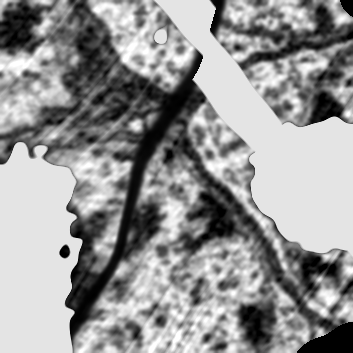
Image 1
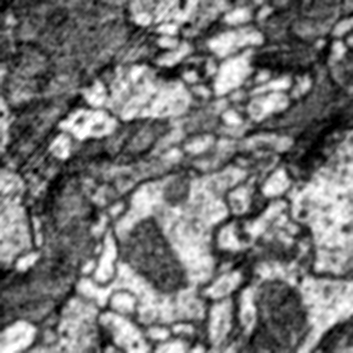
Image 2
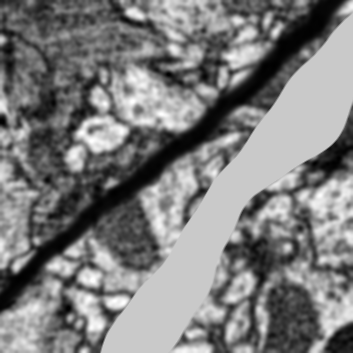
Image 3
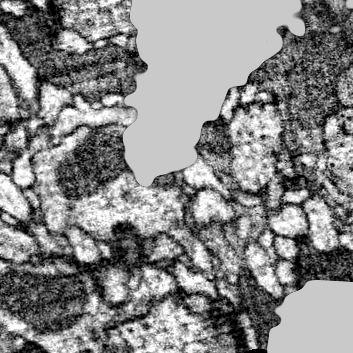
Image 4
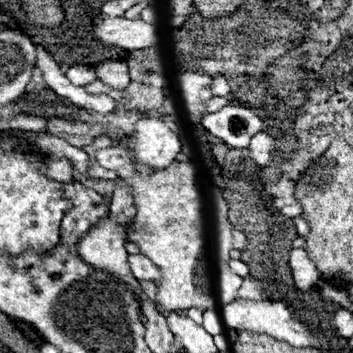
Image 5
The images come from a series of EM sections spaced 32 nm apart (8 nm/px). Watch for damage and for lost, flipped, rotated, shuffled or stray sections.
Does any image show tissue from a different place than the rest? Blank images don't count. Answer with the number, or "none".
1

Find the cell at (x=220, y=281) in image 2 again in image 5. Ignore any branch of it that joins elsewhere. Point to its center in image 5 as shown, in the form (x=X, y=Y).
(x=141, y=267)

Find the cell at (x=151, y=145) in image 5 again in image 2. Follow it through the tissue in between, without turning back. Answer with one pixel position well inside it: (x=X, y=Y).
(x=199, y=144)

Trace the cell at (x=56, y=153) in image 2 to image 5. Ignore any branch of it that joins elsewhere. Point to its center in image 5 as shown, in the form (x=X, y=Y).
(x=260, y=144)

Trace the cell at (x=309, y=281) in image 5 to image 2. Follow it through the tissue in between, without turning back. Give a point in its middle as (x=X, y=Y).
(x=27, y=262)

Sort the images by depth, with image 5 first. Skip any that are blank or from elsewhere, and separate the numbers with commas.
5, 4, 3, 2

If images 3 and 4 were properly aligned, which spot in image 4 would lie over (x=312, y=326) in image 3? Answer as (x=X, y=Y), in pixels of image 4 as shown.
(x=47, y=323)

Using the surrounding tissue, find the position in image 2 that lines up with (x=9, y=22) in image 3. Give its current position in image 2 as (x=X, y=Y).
(x=25, y=31)

